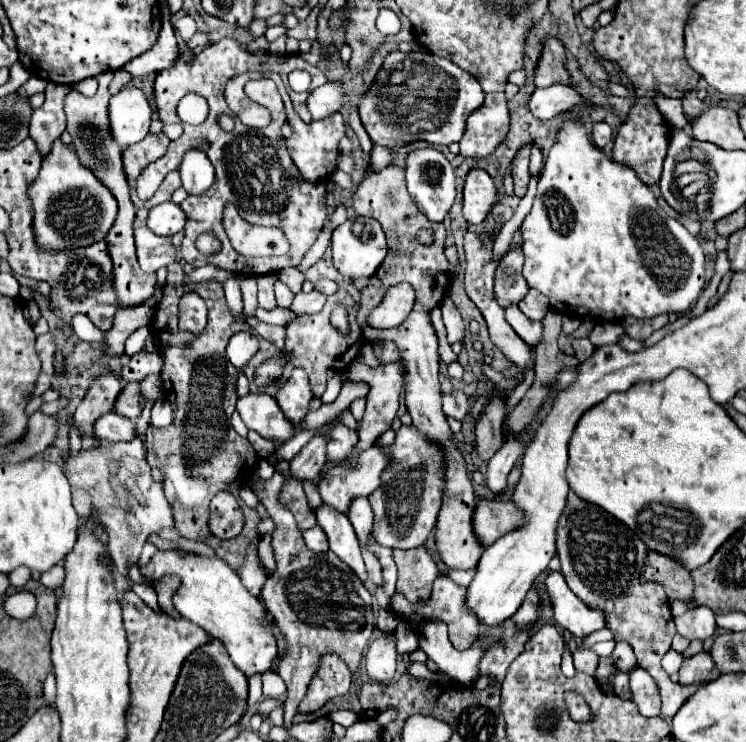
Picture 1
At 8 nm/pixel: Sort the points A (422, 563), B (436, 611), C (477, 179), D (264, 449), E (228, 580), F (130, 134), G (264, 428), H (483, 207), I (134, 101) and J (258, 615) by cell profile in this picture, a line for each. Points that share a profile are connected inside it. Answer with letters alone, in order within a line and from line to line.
A
B
C H
D
E J
F I
G

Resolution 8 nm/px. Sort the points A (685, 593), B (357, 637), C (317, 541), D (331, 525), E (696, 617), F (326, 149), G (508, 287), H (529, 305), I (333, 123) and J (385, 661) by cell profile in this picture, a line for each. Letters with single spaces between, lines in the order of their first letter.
A
B
C
D
E
F I
G
H
J

